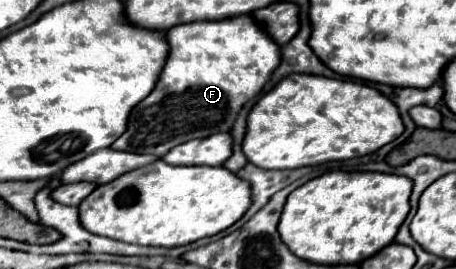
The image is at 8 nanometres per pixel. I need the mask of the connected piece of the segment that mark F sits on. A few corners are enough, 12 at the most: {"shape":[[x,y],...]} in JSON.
{"shape":[[251,16],[167,30],[113,150],[229,132],[279,66]]}

